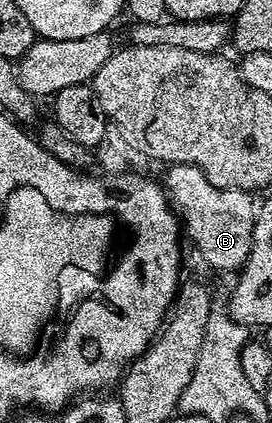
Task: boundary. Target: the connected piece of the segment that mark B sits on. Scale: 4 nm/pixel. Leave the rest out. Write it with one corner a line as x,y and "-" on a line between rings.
172,165
165,170
164,188
167,198
176,210
181,228
190,236
198,253
214,269
233,274
241,270
250,254
250,239
254,236
256,201
245,189
221,189
191,165

